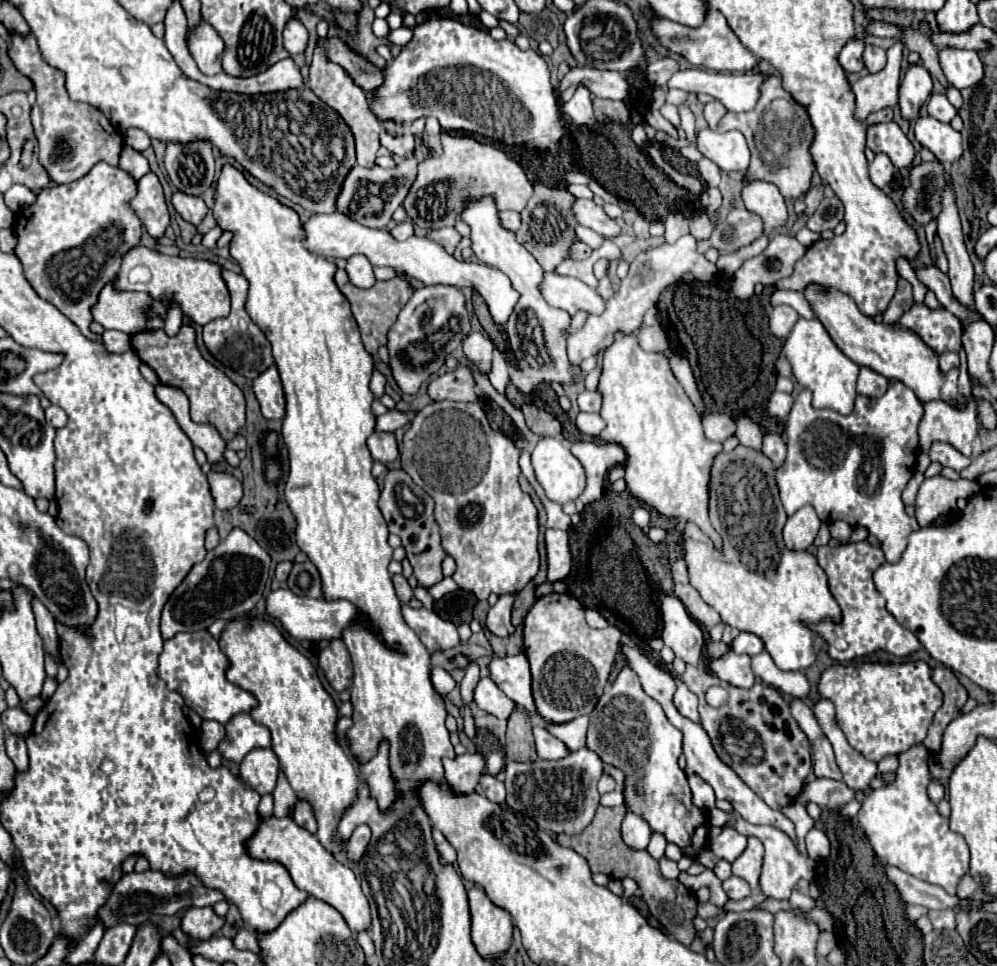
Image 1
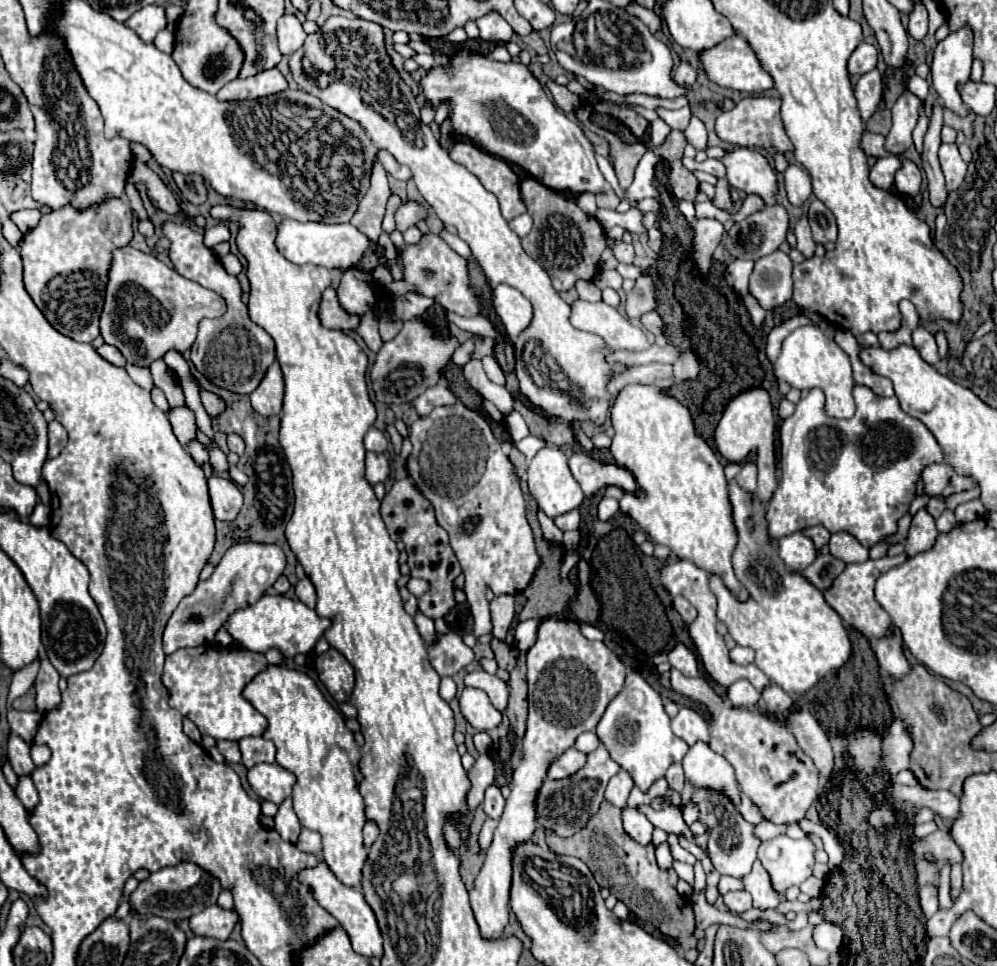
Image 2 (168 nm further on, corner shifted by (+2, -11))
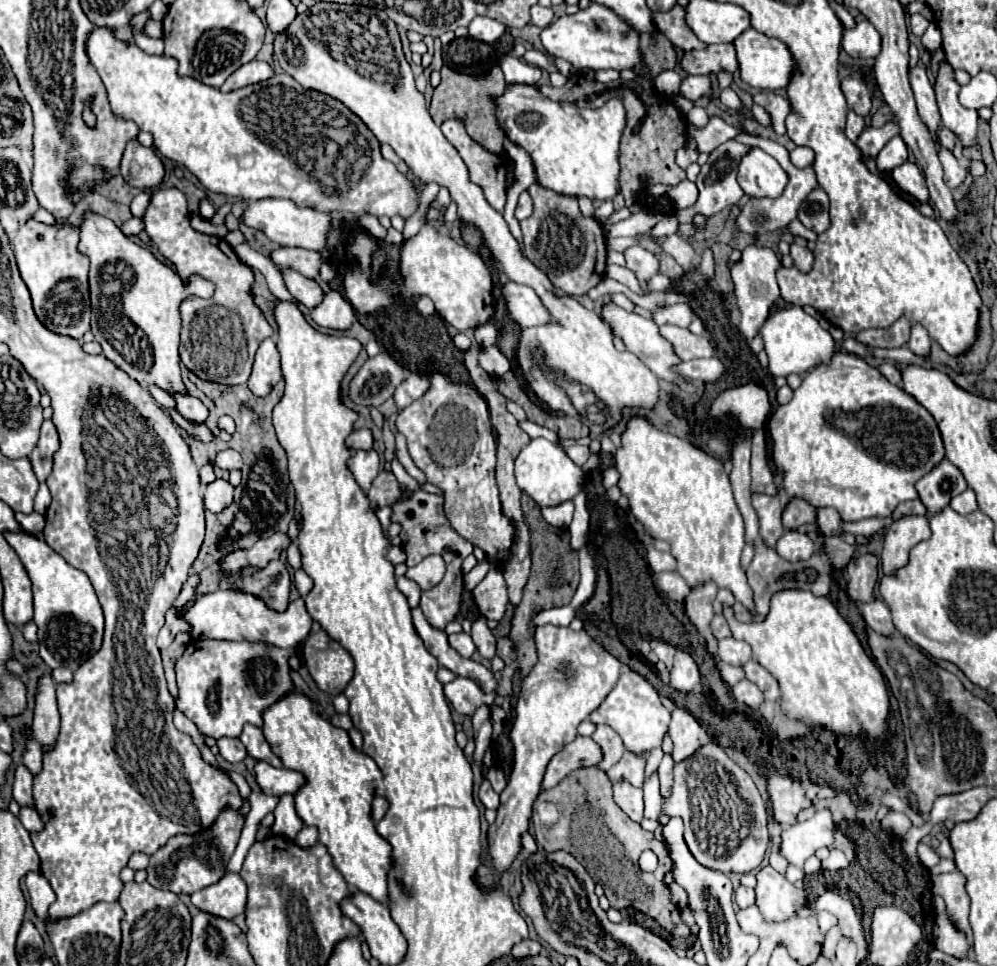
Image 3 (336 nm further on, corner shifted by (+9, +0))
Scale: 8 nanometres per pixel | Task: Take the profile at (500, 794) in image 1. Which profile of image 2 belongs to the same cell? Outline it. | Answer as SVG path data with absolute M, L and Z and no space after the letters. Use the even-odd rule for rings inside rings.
M490 786L486 790L486 798L484 798L484 812L490 818L500 818L502 812L504 812L504 806L506 806L506 800L500 794L500 788L498 786Z

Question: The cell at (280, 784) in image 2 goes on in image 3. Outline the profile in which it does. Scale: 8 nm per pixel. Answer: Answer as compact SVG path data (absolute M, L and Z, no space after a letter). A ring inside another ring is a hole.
M259 761L255 765L255 777L257 777L257 783L261 785L263 793L275 795L275 797L281 797L285 793L295 795L305 783L303 773L297 773L297 771L291 771L291 769L285 769L285 767L275 769L275 767L271 767L269 763L263 763L263 761Z

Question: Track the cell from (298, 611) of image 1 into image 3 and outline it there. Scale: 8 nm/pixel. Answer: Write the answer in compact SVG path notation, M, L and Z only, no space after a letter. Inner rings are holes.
M219 589L215 593L207 593L197 597L195 603L185 611L187 623L191 623L191 637L193 639L229 639L229 641L263 641L277 647L297 647L301 645L309 631L313 619L309 617L303 599L291 601L285 613L277 613L269 609L261 599L249 593L237 593Z

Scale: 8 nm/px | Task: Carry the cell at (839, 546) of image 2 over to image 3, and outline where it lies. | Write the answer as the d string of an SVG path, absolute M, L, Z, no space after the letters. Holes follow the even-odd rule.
M817 507L817 523L823 535L837 535L839 533L839 513L833 507Z

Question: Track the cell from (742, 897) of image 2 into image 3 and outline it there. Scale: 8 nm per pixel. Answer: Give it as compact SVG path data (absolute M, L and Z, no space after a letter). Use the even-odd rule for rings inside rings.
M741 885L741 887L735 891L735 901L737 901L737 905L739 905L741 909L743 909L743 907L751 907L751 905L755 903L755 891Z

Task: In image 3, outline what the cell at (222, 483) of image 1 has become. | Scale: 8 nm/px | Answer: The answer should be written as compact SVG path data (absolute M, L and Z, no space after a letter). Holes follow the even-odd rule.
M217 479L215 483L205 487L205 509L211 513L219 513L233 503L233 485L229 481Z

